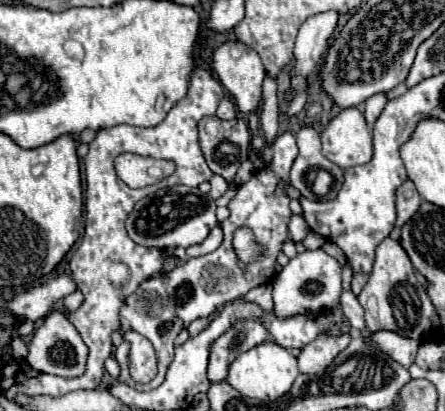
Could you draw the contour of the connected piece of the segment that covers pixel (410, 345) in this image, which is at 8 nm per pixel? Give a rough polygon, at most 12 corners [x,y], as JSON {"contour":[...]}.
{"contour":[[369,333],[377,349],[405,369],[415,361],[419,341],[389,333]]}

